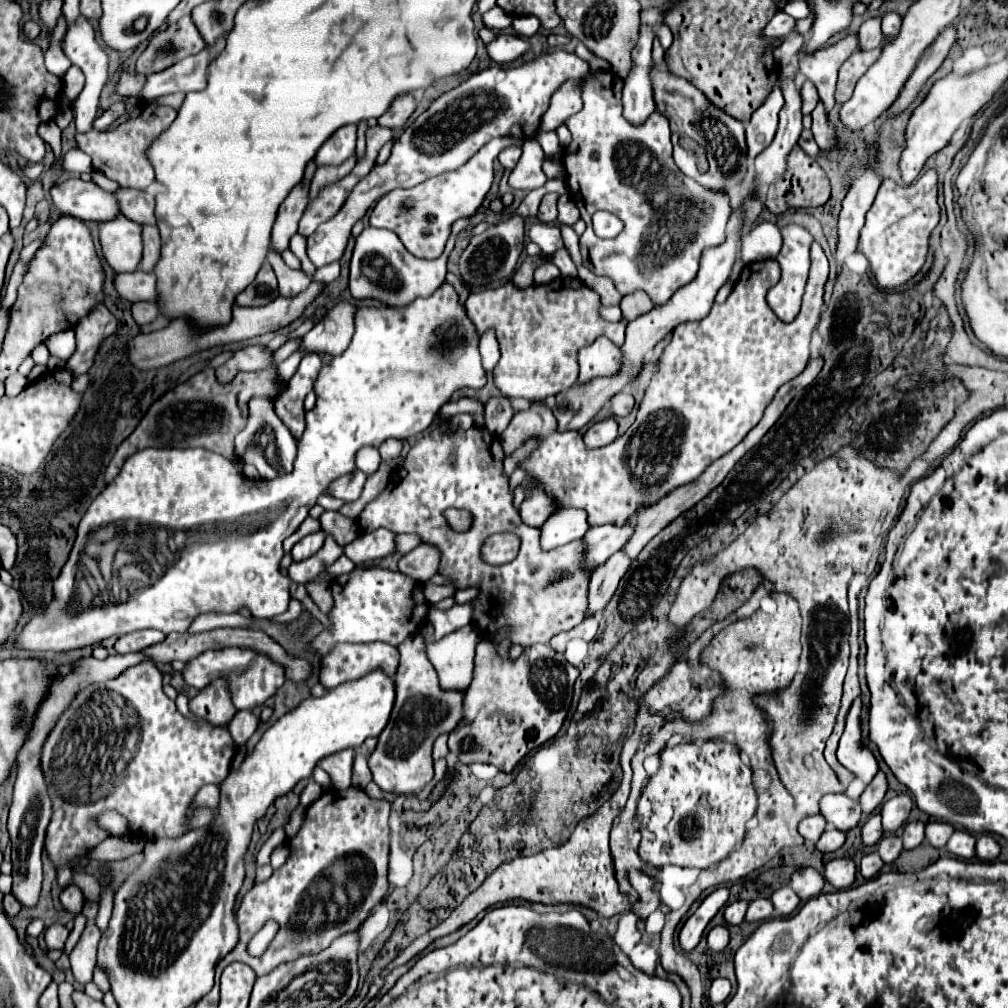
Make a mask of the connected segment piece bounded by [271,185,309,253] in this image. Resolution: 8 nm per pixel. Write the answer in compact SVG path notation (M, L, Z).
M297 185L289 197L281 203L275 225L273 225L273 235L271 235L271 251L273 253L283 253L289 247L289 239L297 233L299 219L309 203L307 199L309 189L303 185Z

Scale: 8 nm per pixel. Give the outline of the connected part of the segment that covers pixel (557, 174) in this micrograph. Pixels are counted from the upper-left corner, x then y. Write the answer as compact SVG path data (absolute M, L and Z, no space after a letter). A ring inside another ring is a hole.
M549 159L543 161L543 171L547 173L547 177L550 179L559 179L564 175L562 163L549 161Z

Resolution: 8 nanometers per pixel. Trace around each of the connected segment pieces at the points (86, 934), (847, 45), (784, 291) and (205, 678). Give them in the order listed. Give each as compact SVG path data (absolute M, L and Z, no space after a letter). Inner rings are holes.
M87 899L85 907L83 907L83 915L87 917L87 925L85 925L85 931L83 931L79 943L71 951L69 959L71 959L71 971L73 971L75 981L81 983L81 985L87 985L93 979L95 953L97 953L97 943L99 943L99 937L101 937L101 931L95 925L97 903L91 903Z
M849 35L843 41L827 47L827 49L815 51L809 59L801 59L801 63L799 63L801 75L805 79L813 81L827 111L831 111L835 105L837 71L839 71L841 63L855 51L855 47L857 47L857 37Z
M789 223L785 227L781 227L781 235L783 235L783 247L779 251L779 255L775 257L781 265L781 279L775 287L769 289L767 293L767 303L769 307L775 311L775 315L789 323L797 317L799 313L799 307L801 307L801 297L803 297L803 291L805 291L805 285L807 285L807 279L809 279L809 267L811 267L811 259L809 259L809 251L811 251L811 243L813 243L813 235L803 227L803 225L797 225L797 223Z
M235 647L201 653L199 657L185 663L185 667L181 671L181 677L187 685L191 685L195 689L203 689L205 685L209 685L211 681L215 681L219 677L229 679L229 685L231 685L231 691L233 691L233 703L235 703L237 709L253 709L253 707L263 705L285 683L285 675L283 675L281 665L273 663L271 659L267 659L263 655L257 655L255 651L235 649Z

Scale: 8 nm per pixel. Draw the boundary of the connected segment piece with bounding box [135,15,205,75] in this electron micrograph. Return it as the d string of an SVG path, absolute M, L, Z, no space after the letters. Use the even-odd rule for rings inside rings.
M191 15L181 17L175 23L159 29L151 39L145 51L139 55L135 63L135 71L139 75L151 75L165 71L177 61L199 53L205 47L205 39L195 27Z

